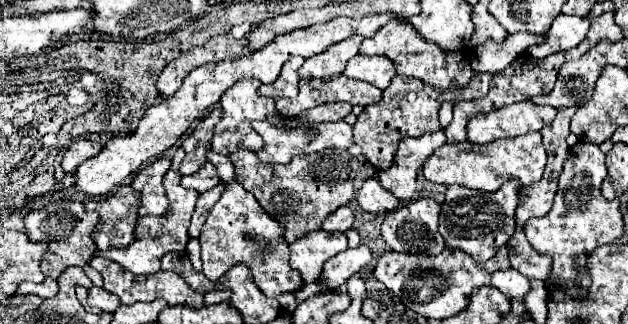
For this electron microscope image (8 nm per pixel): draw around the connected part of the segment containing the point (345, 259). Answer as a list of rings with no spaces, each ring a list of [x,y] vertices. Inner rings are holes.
[[[359,244],[357,248],[347,248],[345,252],[339,252],[325,264],[321,278],[329,288],[339,288],[355,272],[365,268],[371,262],[371,258],[373,258],[371,248],[367,248],[365,244]]]

